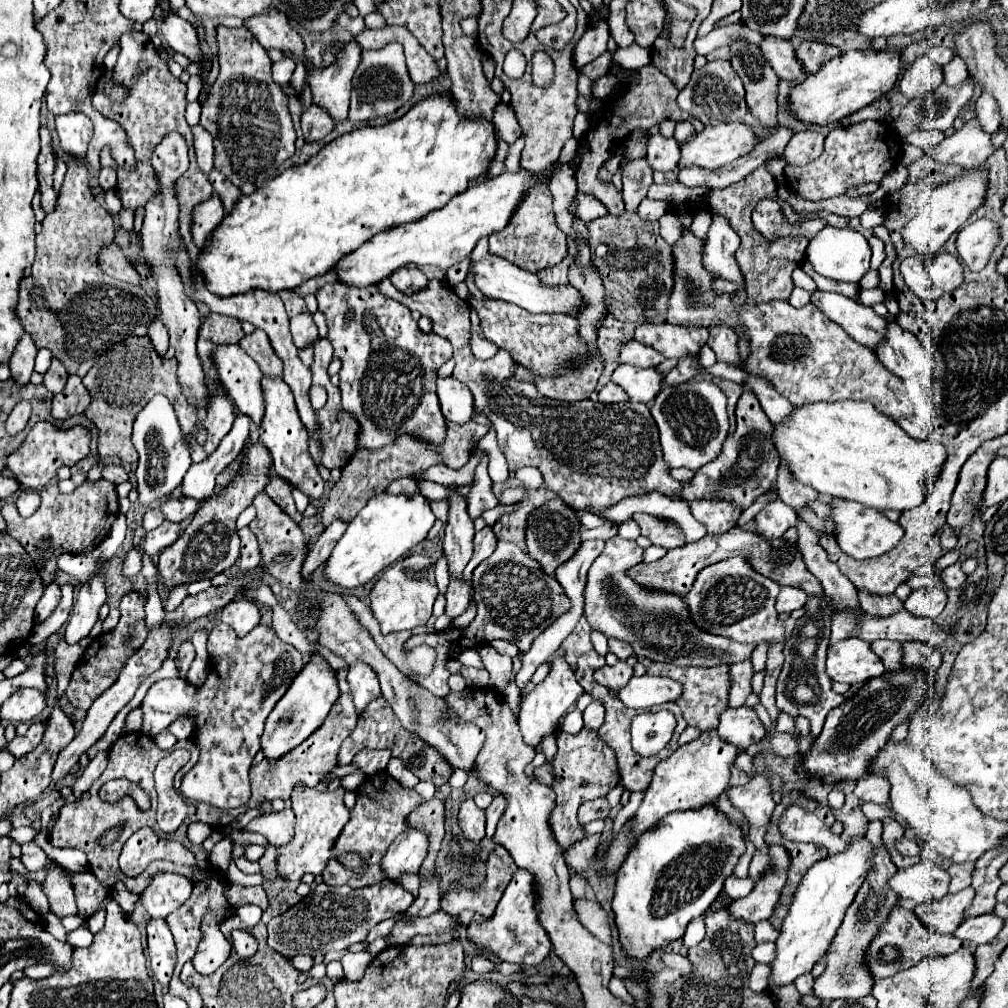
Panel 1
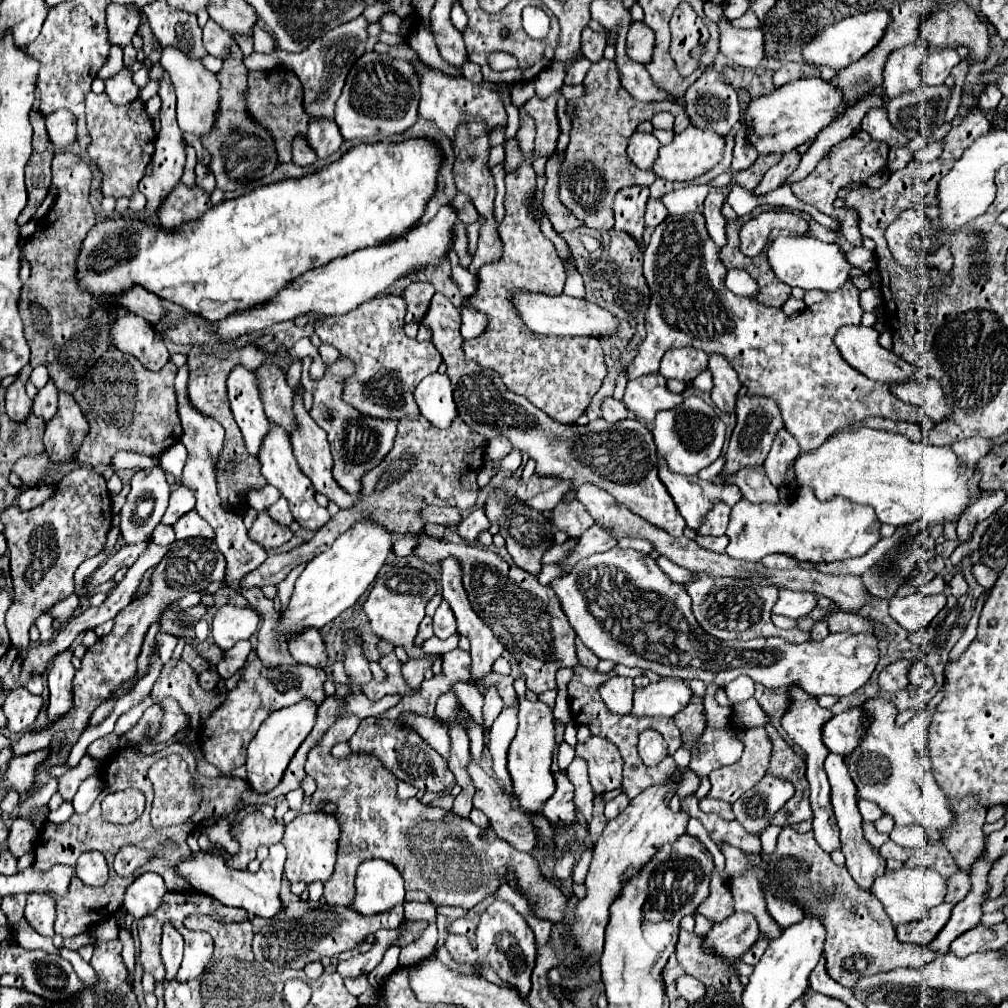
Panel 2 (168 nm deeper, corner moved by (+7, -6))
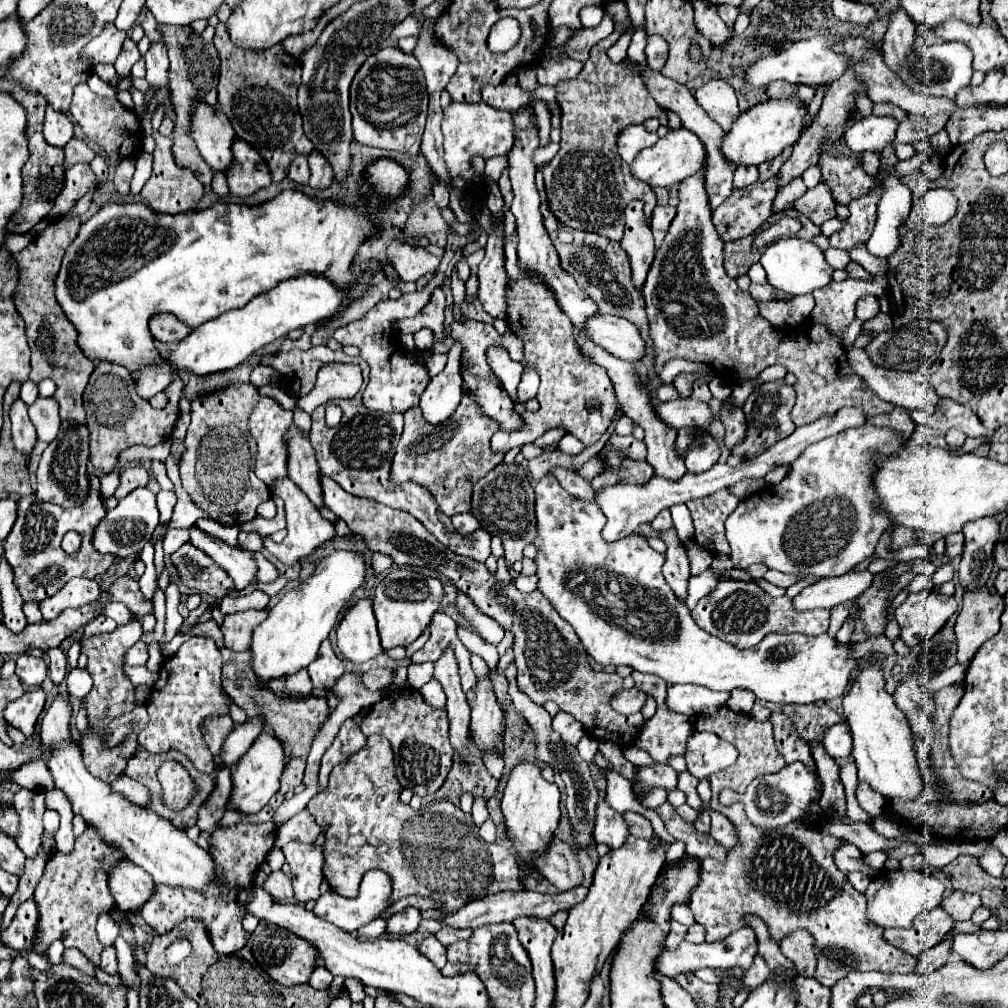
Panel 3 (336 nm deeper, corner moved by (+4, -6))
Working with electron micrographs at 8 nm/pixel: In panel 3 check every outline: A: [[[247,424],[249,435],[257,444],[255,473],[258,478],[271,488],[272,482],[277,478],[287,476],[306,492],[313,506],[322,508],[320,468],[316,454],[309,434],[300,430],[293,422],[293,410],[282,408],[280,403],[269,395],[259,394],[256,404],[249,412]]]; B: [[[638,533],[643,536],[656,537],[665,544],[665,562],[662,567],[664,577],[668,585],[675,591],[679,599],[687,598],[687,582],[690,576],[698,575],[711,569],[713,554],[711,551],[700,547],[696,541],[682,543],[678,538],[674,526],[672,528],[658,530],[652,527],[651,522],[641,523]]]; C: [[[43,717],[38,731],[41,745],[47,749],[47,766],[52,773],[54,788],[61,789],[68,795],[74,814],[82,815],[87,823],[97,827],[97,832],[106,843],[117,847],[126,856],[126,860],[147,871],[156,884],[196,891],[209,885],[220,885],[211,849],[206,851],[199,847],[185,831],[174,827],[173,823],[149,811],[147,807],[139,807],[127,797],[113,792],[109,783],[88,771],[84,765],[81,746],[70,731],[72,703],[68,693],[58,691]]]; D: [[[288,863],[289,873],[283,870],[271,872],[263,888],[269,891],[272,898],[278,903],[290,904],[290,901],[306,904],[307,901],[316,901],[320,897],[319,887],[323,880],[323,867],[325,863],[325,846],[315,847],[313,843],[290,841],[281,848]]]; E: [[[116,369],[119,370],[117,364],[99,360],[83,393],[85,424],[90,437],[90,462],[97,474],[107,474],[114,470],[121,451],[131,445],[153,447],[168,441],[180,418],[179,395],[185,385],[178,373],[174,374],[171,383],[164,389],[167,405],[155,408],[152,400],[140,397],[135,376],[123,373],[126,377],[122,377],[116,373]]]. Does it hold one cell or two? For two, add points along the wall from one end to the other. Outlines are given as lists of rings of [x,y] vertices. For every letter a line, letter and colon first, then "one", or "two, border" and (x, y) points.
A: two, border (292, 421), (284, 432), (287, 475)
B: two, border (685, 543), (684, 546), (688, 555), (689, 572), (691, 575)
C: one
D: two, border (289, 872), (293, 898), (295, 900)
E: one

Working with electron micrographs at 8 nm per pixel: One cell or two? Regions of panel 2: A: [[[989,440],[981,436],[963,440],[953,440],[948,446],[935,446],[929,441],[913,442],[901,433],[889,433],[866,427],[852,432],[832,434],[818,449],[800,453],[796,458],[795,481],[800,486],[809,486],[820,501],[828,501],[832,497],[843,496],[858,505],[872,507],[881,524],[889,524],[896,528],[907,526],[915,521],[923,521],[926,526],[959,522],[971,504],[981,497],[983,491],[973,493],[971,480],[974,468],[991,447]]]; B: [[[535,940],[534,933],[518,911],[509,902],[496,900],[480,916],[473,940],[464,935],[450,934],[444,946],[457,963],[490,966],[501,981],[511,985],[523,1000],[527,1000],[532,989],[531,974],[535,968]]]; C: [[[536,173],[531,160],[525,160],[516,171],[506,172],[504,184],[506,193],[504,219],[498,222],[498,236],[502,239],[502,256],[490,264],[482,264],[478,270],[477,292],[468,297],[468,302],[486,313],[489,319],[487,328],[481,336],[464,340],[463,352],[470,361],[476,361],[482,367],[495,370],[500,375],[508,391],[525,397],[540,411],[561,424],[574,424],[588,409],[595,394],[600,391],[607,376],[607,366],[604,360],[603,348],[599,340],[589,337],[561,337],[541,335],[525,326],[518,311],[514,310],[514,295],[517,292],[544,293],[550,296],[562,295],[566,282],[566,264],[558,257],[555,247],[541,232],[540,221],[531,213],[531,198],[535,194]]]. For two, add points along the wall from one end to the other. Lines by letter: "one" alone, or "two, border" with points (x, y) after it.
A: two, border (949, 445), (957, 459), (964, 466), (973, 470)
B: one
C: one

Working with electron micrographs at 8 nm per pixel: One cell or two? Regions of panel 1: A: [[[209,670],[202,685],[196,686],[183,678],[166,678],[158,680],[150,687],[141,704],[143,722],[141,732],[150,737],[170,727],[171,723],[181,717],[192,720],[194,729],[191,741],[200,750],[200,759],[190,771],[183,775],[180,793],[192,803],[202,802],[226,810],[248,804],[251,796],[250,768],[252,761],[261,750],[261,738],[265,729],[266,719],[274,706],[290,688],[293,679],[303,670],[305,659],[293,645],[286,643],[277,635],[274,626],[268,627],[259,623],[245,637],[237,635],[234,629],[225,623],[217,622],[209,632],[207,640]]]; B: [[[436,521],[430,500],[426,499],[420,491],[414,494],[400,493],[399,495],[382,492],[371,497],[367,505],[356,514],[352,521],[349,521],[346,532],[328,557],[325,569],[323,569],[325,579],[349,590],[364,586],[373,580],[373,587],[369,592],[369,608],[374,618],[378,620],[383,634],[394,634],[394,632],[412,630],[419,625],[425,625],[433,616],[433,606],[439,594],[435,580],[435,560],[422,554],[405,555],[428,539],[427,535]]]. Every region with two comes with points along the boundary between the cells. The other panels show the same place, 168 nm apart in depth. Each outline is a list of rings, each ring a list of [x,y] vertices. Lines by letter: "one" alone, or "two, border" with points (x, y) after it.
A: one
B: two, border (404, 556), (384, 568), (374, 580)

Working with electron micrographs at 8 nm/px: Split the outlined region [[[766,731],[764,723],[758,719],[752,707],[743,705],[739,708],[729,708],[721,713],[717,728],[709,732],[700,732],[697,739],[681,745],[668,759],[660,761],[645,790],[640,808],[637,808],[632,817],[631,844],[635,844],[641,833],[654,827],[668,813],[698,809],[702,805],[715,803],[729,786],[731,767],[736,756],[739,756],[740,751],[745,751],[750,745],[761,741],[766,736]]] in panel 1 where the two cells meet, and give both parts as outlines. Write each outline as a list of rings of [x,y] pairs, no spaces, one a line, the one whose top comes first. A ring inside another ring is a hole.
[[[752,707],[729,708],[721,713],[717,732],[721,740],[736,745],[740,751],[745,751],[750,745],[761,741],[766,736],[767,729],[758,719]]]
[[[717,728],[709,732],[700,732],[697,739],[689,741],[676,749],[668,759],[660,761],[654,769],[651,782],[645,790],[640,808],[637,808],[633,818],[633,837],[631,844],[635,844],[641,833],[654,827],[660,819],[673,811],[698,809],[702,805],[715,803],[729,786],[731,767],[739,748],[721,740]]]

